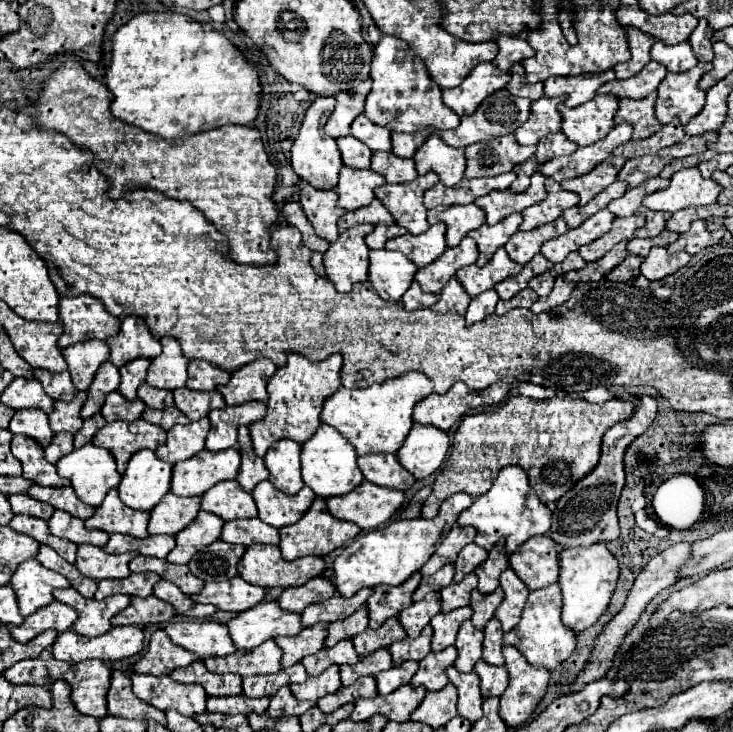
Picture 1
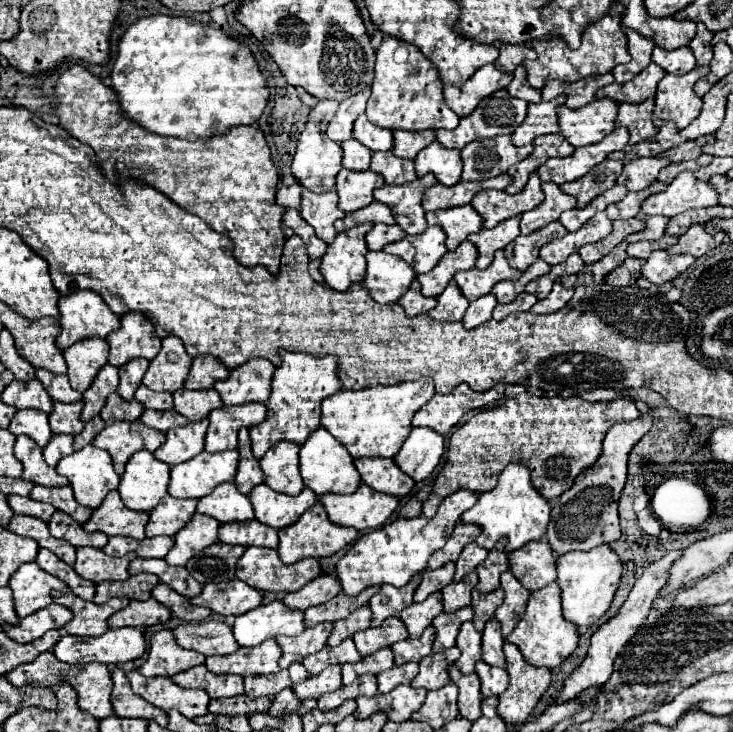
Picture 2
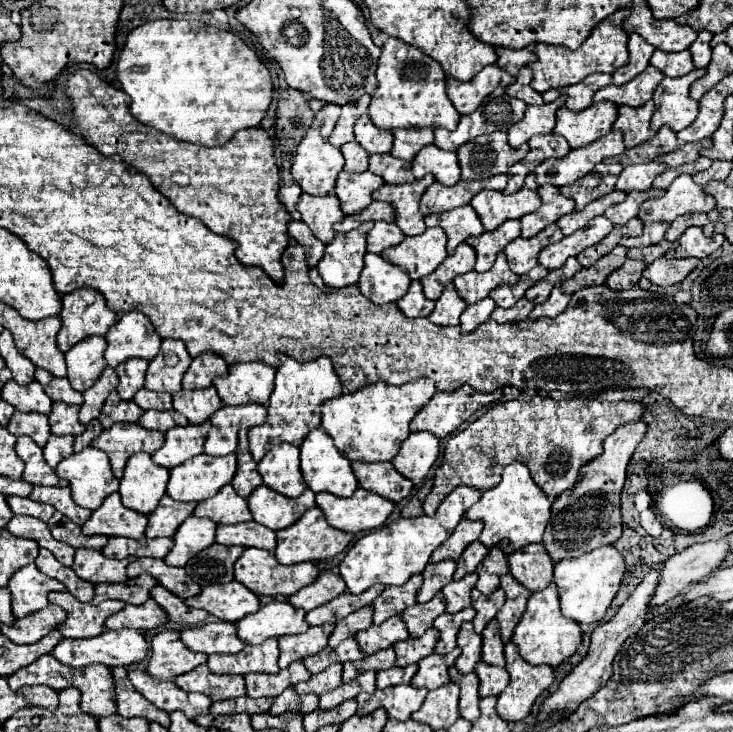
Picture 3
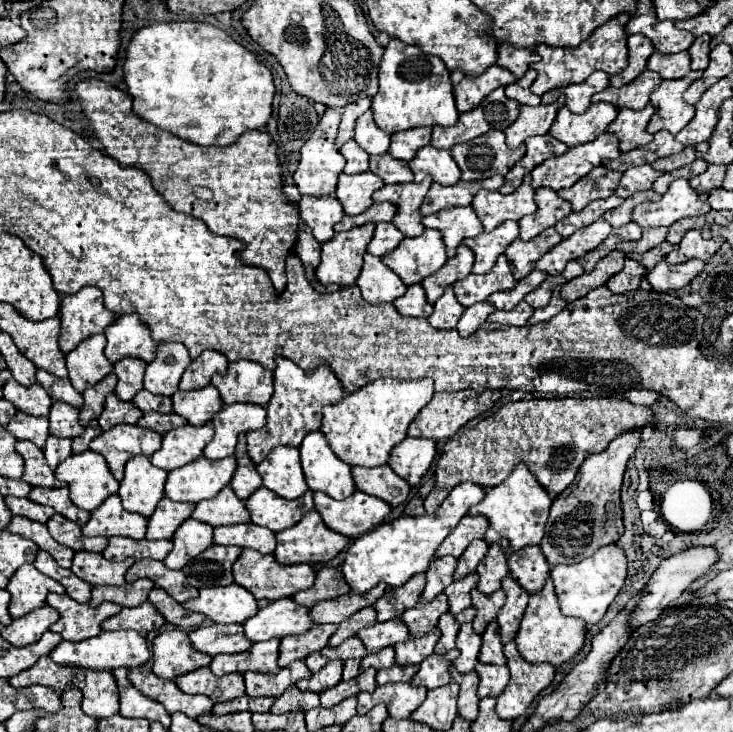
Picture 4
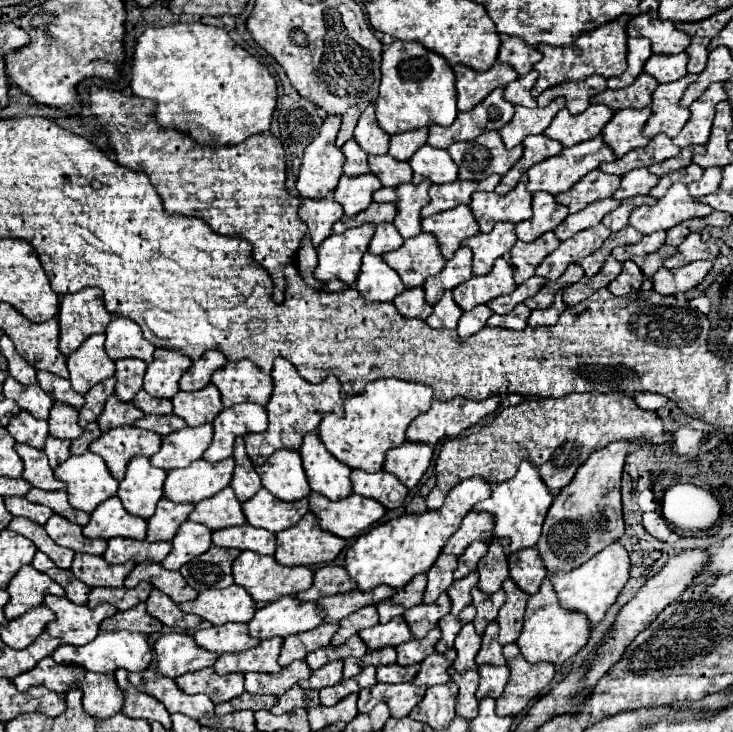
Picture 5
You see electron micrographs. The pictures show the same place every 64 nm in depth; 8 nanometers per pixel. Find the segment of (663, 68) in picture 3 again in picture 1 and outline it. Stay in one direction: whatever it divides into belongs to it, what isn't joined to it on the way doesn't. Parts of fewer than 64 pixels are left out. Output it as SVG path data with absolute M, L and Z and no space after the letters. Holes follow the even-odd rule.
M656 42L652 46L652 60L666 66L670 72L686 72L698 64L688 42L680 42L674 46Z

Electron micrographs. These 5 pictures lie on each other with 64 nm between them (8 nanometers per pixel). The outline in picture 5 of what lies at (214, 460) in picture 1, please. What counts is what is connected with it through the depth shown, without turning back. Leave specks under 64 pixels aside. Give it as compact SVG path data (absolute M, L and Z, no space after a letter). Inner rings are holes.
M226 458L220 462L196 460L188 468L172 470L166 476L164 496L172 502L200 502L218 494L230 484L234 472L234 460Z

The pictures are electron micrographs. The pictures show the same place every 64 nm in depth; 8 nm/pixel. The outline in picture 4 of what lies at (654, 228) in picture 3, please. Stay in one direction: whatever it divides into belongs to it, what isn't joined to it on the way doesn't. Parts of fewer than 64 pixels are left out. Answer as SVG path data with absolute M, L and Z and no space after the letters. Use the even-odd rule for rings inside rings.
M648 228L648 230L644 230L644 234L642 234L642 238L638 242L618 244L616 250L622 250L622 252L630 252L632 250L632 252L642 254L642 252L648 252L648 250L660 246L664 240L666 240L666 228Z

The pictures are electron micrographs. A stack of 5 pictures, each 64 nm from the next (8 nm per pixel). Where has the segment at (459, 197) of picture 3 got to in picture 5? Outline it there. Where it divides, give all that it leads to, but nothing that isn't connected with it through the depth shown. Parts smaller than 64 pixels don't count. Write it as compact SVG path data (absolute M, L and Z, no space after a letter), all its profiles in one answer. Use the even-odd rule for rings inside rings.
M488 176L480 182L464 182L464 180L454 180L450 184L432 184L430 186L430 204L422 208L422 218L434 216L438 212L456 208L460 204L470 204L470 196L476 190L494 190L496 184L500 182L500 176Z

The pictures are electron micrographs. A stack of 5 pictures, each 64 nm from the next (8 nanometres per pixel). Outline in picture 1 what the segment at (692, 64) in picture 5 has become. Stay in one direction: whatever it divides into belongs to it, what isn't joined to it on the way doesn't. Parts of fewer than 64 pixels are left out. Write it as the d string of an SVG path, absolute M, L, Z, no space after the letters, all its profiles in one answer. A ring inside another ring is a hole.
M698 20L698 26L690 36L690 46L692 46L698 62L710 62L714 58L714 54L712 54L712 28L708 28L708 22Z

